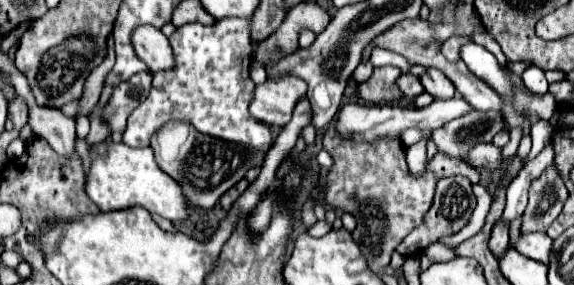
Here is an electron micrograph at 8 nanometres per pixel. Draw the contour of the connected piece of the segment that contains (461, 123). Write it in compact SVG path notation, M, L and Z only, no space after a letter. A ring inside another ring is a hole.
M472 110L472 114L466 114L464 118L456 118L436 128L432 132L432 142L436 144L438 152L466 162L470 148L482 142L492 142L494 134L500 132L504 126L506 124L500 114Z

